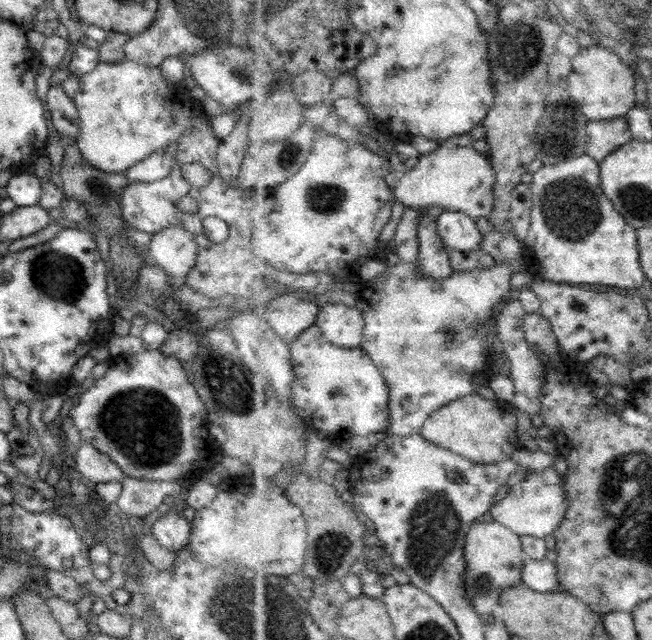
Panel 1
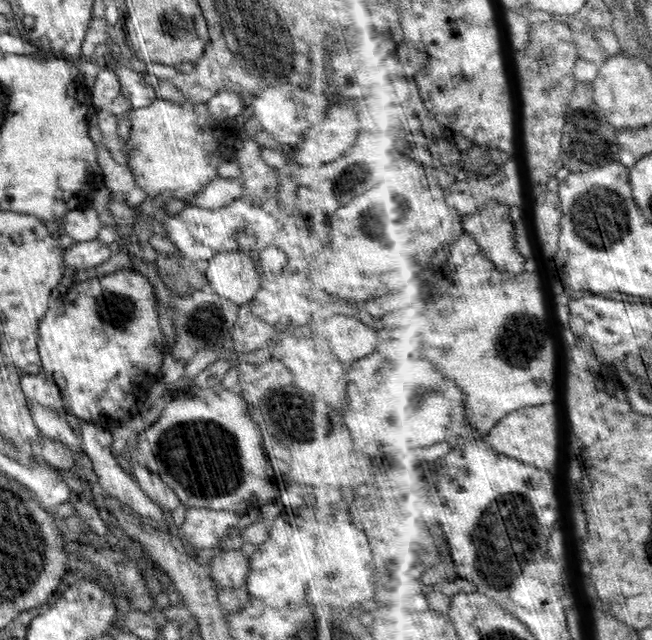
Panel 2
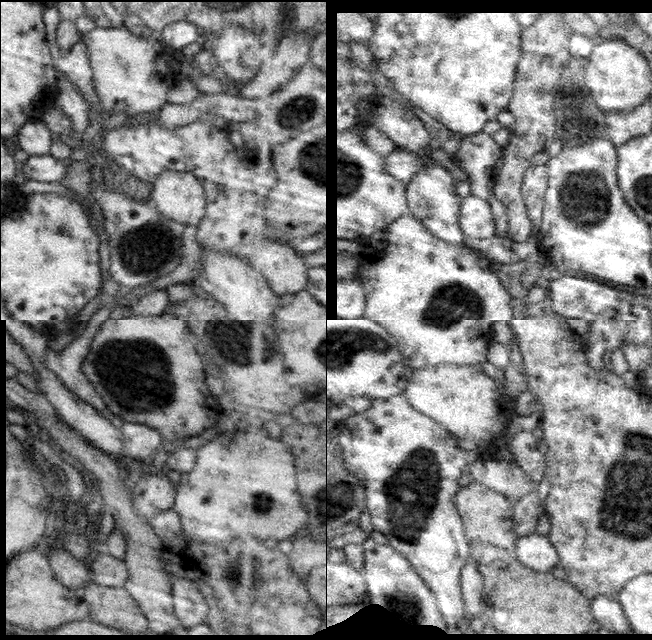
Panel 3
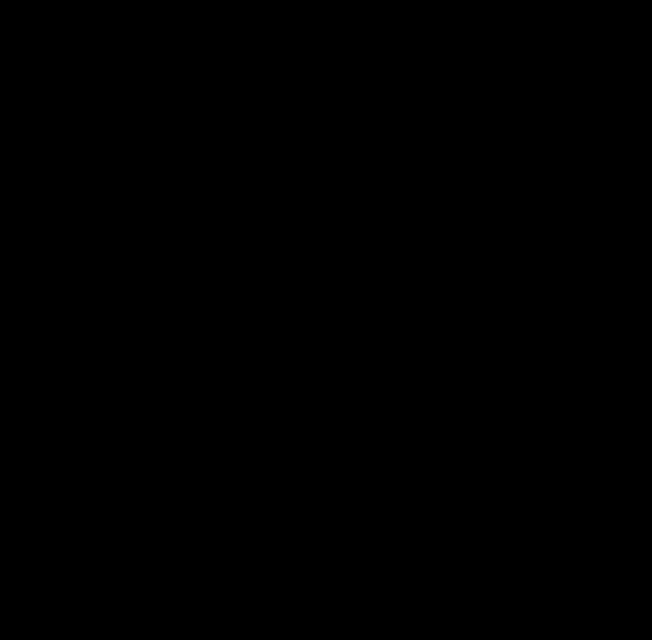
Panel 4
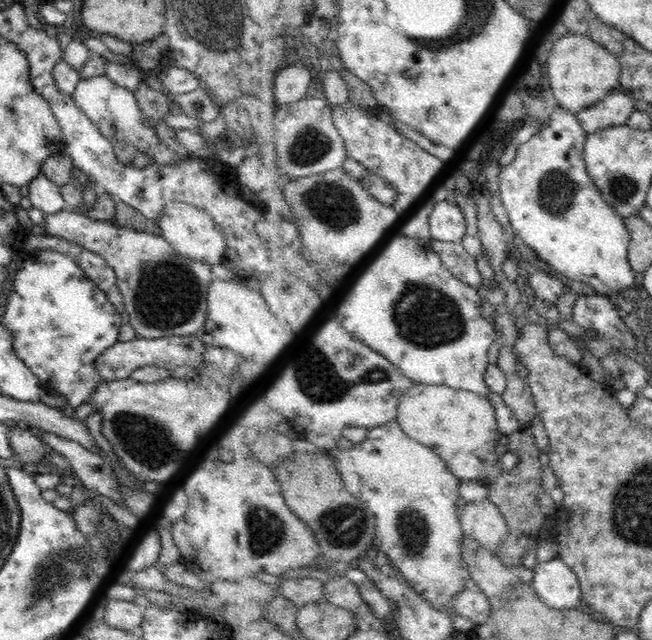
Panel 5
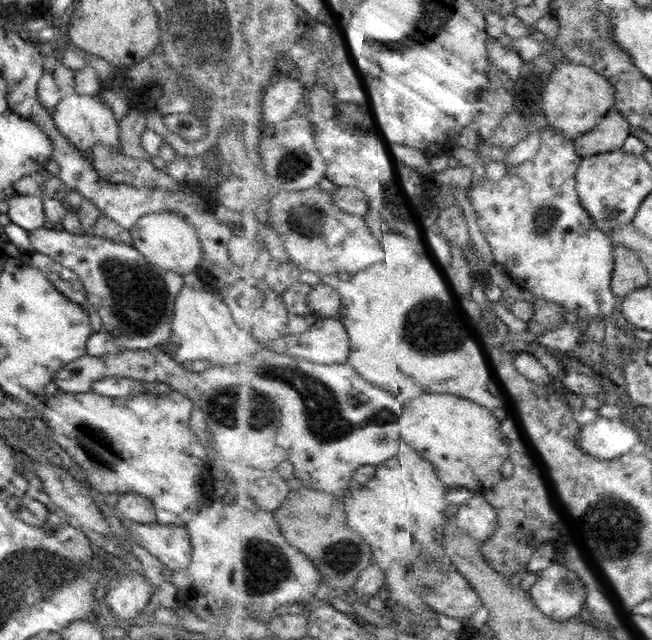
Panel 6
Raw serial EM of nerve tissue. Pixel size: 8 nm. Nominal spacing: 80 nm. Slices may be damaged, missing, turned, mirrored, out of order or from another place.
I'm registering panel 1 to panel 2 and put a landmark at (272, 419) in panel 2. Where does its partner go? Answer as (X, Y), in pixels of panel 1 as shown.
(212, 389)

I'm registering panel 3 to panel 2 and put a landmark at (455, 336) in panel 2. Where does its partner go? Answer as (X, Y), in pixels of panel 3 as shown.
(396, 307)

